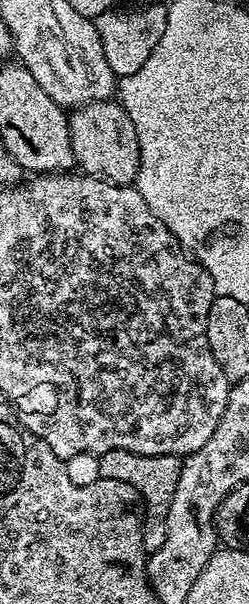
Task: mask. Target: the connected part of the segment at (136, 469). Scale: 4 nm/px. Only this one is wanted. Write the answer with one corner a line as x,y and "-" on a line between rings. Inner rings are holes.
113,450
98,455
100,478
120,480
137,490
141,505
144,507
142,519
142,543
147,555
152,555
164,544
168,508
172,508
172,496
176,496
176,484
180,484
183,459
177,454
148,456
136,452

